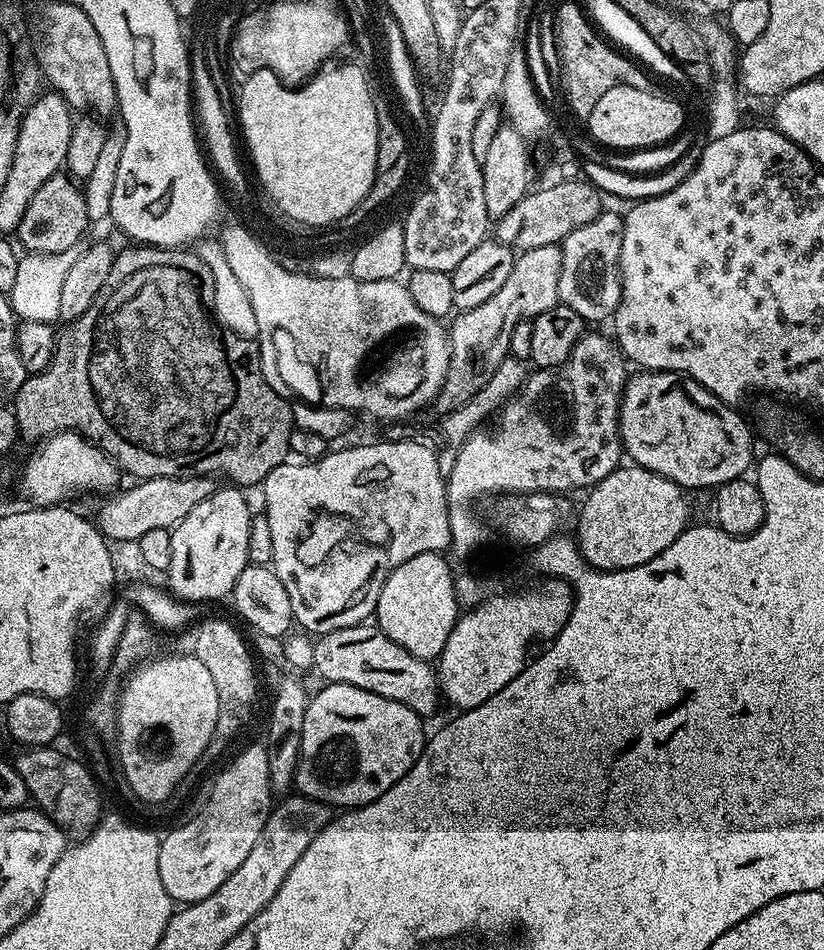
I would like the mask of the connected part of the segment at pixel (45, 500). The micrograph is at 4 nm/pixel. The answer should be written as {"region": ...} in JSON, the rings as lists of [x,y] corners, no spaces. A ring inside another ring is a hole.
{"region":[[[60,432],[37,443],[32,457],[24,464],[20,472],[20,492],[36,506],[60,506],[71,496],[80,496],[83,492],[104,492],[108,494],[117,487],[122,473],[111,458],[95,444],[89,442],[77,432]]]}

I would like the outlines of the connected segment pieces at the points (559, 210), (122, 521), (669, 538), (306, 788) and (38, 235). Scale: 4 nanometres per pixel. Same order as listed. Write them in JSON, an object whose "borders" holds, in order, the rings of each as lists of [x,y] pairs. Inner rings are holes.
{"borders":[[[[579,178],[557,186],[539,188],[540,190],[535,189],[524,196],[514,209],[497,219],[494,238],[500,244],[518,252],[538,249],[540,246],[559,245],[570,233],[581,226],[586,226],[603,211],[600,190],[585,179]]],[[[156,476],[152,480],[140,480],[133,484],[136,485],[125,492],[117,491],[109,495],[100,513],[94,516],[100,533],[109,541],[135,542],[142,538],[142,534],[146,534],[146,530],[171,530],[182,522],[182,518],[186,518],[186,514],[190,514],[190,510],[194,510],[194,506],[198,506],[198,502],[206,502],[206,498],[210,498],[218,487],[217,481],[211,476]]],[[[631,462],[606,474],[606,478],[592,485],[585,496],[588,497],[580,508],[580,521],[576,524],[576,540],[580,543],[578,552],[586,564],[599,572],[621,572],[642,566],[642,562],[650,562],[650,558],[662,554],[662,550],[666,550],[666,546],[670,546],[670,542],[674,542],[674,538],[678,538],[690,526],[691,520],[688,519],[692,516],[692,508],[688,505],[689,493],[670,478]]],[[[325,683],[323,687],[317,696],[315,693],[309,699],[306,722],[302,722],[295,791],[336,810],[351,810],[363,804],[372,804],[382,794],[386,794],[394,782],[403,778],[412,769],[416,759],[424,753],[425,721],[417,712],[410,710],[410,706],[402,706],[402,702],[370,694],[370,690],[349,684]]],[[[57,174],[49,178],[39,187],[34,198],[26,208],[18,229],[19,247],[29,253],[62,254],[66,250],[76,248],[83,238],[84,231],[90,227],[87,206],[84,201],[81,185],[67,174]]]]}

